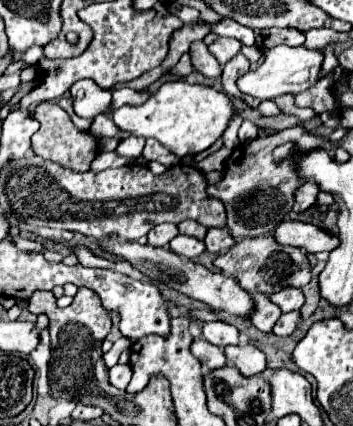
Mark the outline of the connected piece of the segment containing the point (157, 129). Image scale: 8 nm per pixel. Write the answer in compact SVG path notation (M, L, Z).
M185 80L165 82L159 86L157 92L149 96L139 106L121 106L113 112L113 122L119 130L129 132L131 136L155 138L165 148L169 148L175 156L183 158L187 154L199 154L207 150L213 142L221 138L227 130L229 122L237 116L237 108L231 98L223 92L217 92L205 84L189 84Z

